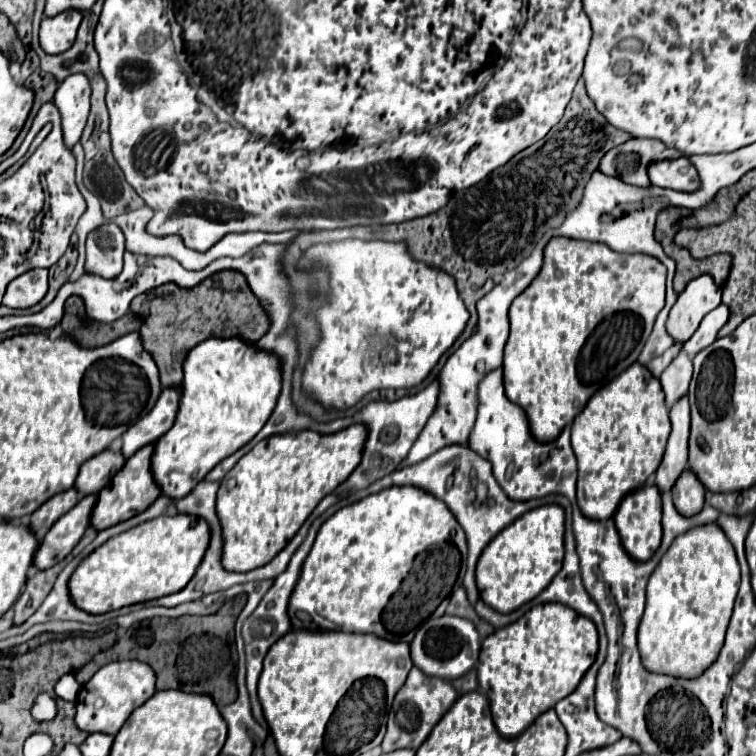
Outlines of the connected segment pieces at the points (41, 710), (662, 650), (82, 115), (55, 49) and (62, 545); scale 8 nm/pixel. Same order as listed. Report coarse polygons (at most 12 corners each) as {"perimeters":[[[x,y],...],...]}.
{"perimeters":[[[49,693],[39,695],[31,707],[33,719],[53,719],[57,703]],[[715,523],[679,535],[647,583],[643,667],[699,677],[739,577]],[[69,75],[53,105],[61,113],[69,149],[79,141],[89,115],[89,79]],[[79,11],[43,19],[41,49],[59,55],[75,43]],[[97,495],[81,497],[47,531],[33,565],[49,569],[89,527]]]}

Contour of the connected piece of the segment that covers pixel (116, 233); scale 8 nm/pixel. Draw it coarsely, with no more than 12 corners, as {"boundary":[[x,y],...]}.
{"boundary":[[115,223],[87,237],[85,273],[115,279],[125,237]]}

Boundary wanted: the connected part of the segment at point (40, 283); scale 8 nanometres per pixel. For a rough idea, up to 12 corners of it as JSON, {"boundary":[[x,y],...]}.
{"boundary":[[47,269],[13,279],[3,305],[27,309],[47,293]]}

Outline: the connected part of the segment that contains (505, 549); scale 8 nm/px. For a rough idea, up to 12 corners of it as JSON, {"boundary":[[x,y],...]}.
{"boundary":[[527,511],[483,549],[481,601],[511,613],[563,563],[565,513]]}

